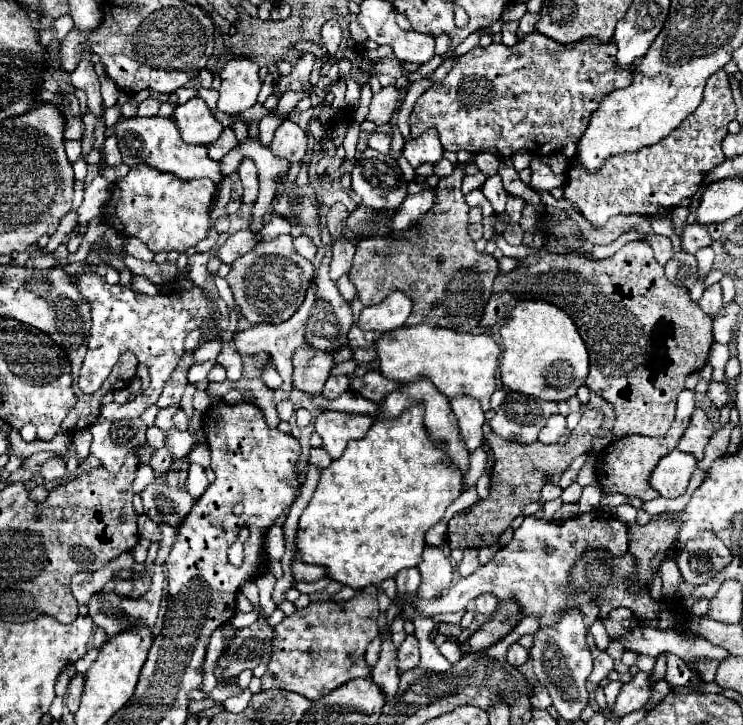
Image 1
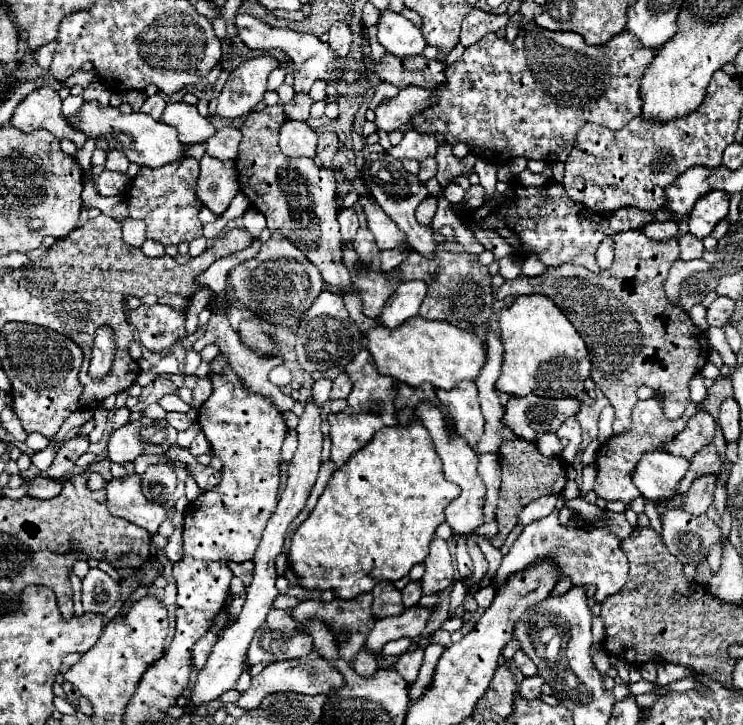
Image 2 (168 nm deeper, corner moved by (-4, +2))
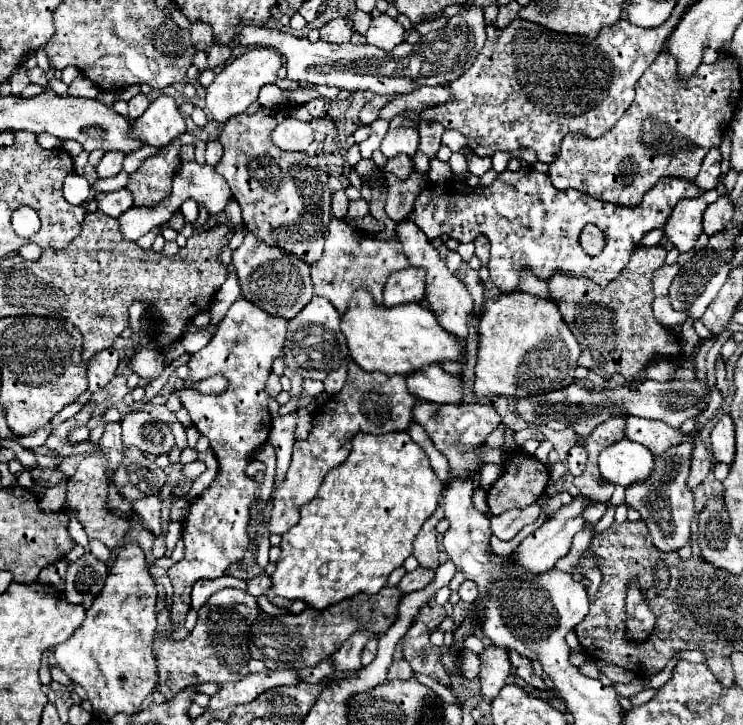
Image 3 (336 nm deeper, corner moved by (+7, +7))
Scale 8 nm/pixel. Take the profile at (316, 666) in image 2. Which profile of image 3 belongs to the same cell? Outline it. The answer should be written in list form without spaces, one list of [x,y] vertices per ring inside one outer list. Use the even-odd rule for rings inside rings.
[[[276,669],[276,671],[262,671],[262,673],[250,673],[242,681],[236,683],[224,683],[218,687],[218,691],[210,697],[208,709],[224,709],[232,705],[244,705],[252,703],[260,693],[280,687],[280,685],[296,685],[300,683],[296,677],[296,669]]]

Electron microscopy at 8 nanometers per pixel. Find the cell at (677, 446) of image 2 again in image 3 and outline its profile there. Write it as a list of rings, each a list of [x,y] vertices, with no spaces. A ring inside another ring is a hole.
[[[626,417],[626,437],[644,445],[650,449],[650,453],[660,455],[664,449],[670,449],[672,445],[678,445],[684,441],[682,433],[678,429],[672,429],[670,425],[664,425],[664,421],[644,421],[638,417]]]

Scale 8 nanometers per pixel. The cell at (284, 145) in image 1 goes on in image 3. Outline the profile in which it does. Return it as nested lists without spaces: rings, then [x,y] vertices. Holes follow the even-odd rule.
[[[286,117],[272,131],[272,141],[282,151],[306,151],[306,147],[314,141],[314,131],[308,123]]]

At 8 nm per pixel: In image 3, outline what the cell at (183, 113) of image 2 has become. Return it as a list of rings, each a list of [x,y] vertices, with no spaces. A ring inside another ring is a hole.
[[[160,95],[156,101],[150,103],[146,113],[142,113],[136,121],[132,121],[128,137],[160,149],[178,135],[182,135],[184,131],[186,123],[174,99],[168,95]]]

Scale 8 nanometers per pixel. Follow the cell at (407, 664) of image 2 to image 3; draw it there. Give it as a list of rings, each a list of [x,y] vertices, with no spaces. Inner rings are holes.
[[[404,659],[394,661],[388,671],[388,679],[412,679],[412,675],[414,675],[414,671],[410,669],[410,665]]]

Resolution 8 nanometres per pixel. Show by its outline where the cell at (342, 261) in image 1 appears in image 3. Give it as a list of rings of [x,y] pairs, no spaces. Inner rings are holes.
[[[344,189],[342,191],[336,191],[332,195],[332,215],[336,219],[344,219],[346,217],[346,211],[348,211],[348,203],[350,203],[350,199],[346,197]]]

